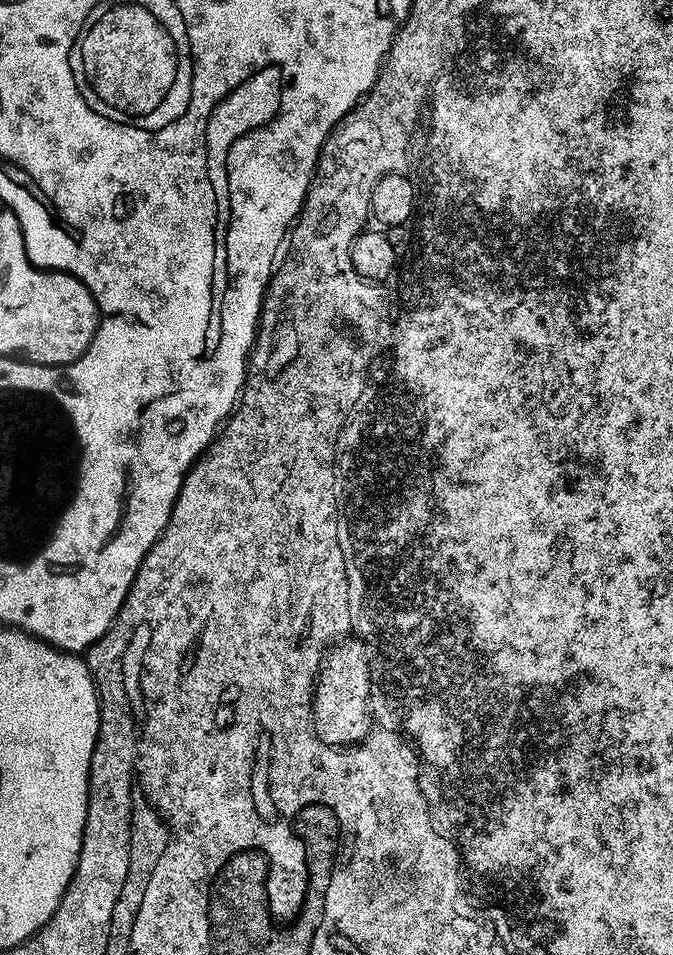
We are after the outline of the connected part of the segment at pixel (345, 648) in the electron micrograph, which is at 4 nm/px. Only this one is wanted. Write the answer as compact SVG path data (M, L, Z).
M355 636L331 645L325 653L312 702L315 732L323 744L339 748L354 746L358 738L358 722L366 722L371 718L364 664L368 658L370 648L363 646L363 639Z

